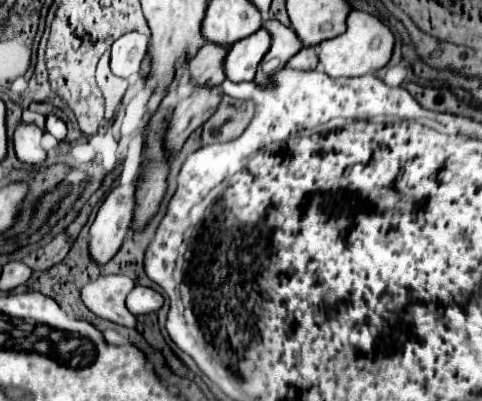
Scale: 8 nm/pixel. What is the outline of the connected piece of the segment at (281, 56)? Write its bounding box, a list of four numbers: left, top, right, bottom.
[264,20,302,66]

